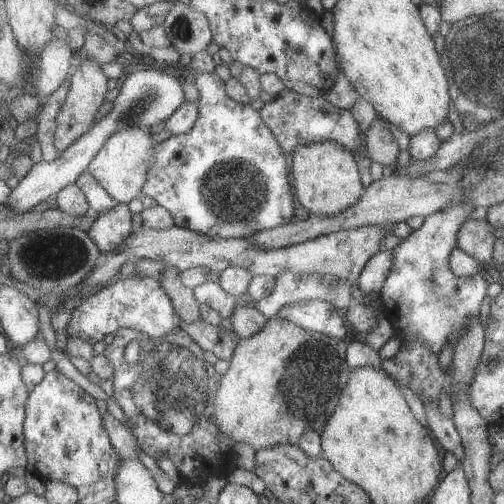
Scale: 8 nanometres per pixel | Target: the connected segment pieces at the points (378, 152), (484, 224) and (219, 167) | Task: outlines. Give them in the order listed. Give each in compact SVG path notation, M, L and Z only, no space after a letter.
M379 116L369 128L366 138L368 156L387 171L393 170L397 166L397 156L401 154L401 148L385 120L381 120Z
M470 219L458 233L458 246L481 263L483 268L487 267L490 260L494 261L497 240L494 227L486 219Z
M195 72L194 76L195 84L201 94L201 98L198 101L201 108L201 116L199 116L197 124L190 132L173 135L157 145L157 154L155 154L155 160L153 160L153 168L149 170L149 178L145 186L143 186L142 194L154 199L158 205L167 208L173 214L177 226L189 228L193 232L207 234L209 238L251 239L257 232L290 224L291 220L295 218L295 202L297 199L296 194L293 193L294 186L291 186L294 185L294 182L291 182L291 178L289 178L289 172L292 170L289 168L289 165L287 166L285 150L281 147L274 132L263 120L260 110L255 110L249 103L242 104L231 98L227 93L226 81L222 80L216 72Z

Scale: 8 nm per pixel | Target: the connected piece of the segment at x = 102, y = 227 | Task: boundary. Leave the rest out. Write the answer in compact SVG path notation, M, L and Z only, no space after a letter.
M119 203L119 206L111 208L111 211L107 210L99 215L89 235L102 253L109 254L109 252L119 250L127 242L127 238L131 238L133 232L135 228L133 228L131 208L127 203Z

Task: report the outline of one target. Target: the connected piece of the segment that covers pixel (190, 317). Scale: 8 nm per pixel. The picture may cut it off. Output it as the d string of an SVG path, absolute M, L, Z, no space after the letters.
M169 267L163 275L163 284L173 306L175 306L175 312L179 314L179 317L183 322L195 323L201 322L203 316L201 313L201 305L195 296L195 292L187 286L183 286L179 282L180 270L176 267Z

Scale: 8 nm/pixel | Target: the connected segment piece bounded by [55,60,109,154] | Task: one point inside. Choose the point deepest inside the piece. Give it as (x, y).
(88, 87)

